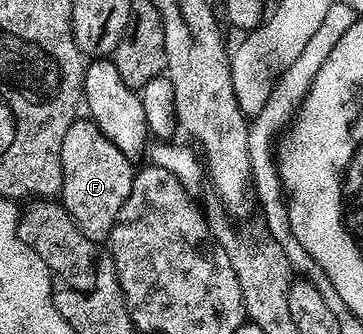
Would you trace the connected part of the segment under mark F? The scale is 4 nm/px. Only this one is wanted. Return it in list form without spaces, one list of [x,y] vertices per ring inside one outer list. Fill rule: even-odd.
[[[79,117],[64,133],[64,145],[60,149],[62,158],[62,190],[60,203],[74,219],[82,233],[91,241],[105,244],[112,233],[112,225],[116,225],[116,217],[120,217],[120,209],[124,209],[124,201],[128,201],[128,193],[132,193],[132,181],[136,167],[132,160],[100,129],[89,117]]]

